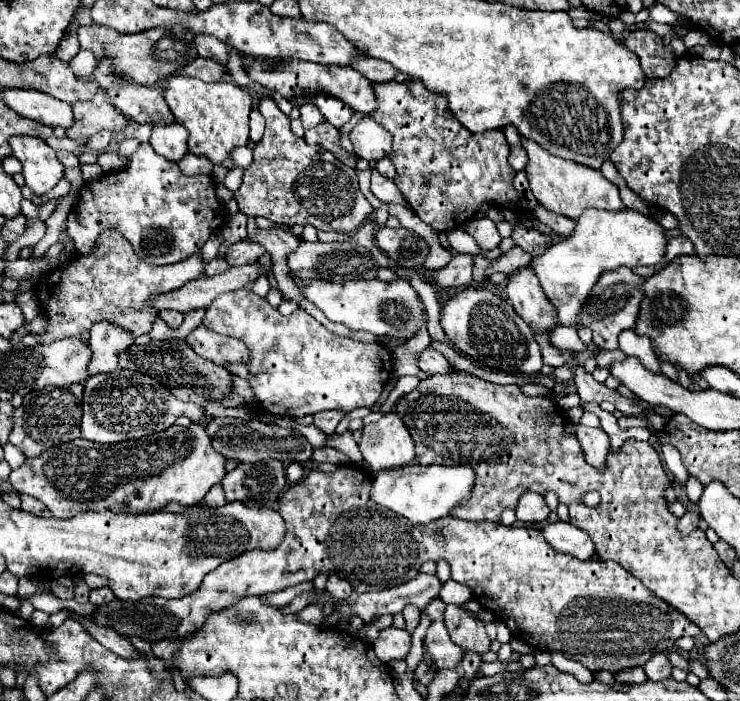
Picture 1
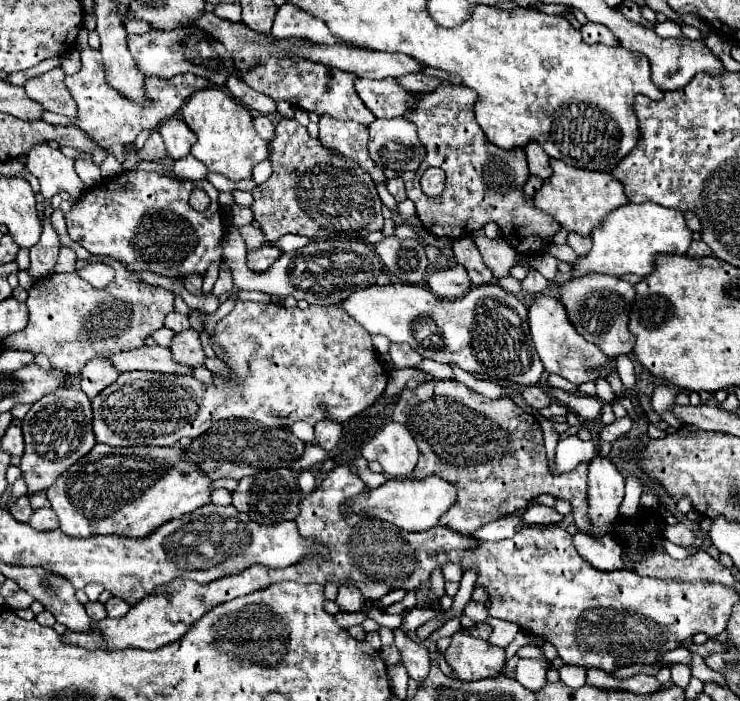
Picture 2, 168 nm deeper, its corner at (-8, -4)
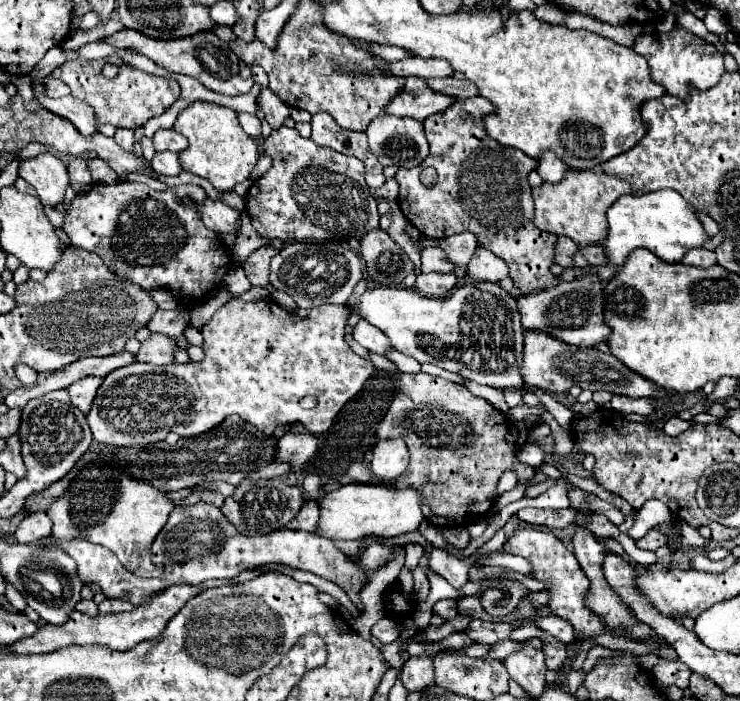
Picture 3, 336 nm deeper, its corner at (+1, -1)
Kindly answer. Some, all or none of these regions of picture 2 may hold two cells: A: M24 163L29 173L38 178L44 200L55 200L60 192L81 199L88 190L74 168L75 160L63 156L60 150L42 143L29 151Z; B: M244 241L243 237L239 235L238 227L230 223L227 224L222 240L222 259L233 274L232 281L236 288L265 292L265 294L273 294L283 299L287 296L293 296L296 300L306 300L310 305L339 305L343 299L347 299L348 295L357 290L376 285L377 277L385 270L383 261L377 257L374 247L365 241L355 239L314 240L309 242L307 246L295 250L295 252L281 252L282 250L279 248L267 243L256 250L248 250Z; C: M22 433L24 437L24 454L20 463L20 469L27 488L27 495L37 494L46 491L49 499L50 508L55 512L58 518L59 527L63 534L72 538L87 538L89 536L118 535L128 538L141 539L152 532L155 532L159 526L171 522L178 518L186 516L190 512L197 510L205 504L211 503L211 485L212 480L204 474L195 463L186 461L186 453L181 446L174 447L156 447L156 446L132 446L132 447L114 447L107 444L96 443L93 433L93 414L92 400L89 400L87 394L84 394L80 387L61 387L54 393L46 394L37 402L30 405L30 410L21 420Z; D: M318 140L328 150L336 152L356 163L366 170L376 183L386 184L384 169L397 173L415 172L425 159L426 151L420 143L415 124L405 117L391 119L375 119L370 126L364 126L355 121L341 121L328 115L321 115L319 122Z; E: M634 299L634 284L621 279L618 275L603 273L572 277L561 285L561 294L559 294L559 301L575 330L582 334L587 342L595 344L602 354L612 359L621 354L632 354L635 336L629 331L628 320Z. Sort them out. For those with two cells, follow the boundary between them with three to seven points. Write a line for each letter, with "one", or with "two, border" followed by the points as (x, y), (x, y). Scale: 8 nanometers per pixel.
A: one
B: two, border (248, 250), (245, 255), (245, 263), (253, 271), (258, 272), (266, 270), (282, 252)
C: two, border (95, 442), (82, 457), (45, 490)
D: two, border (368, 127), (368, 153), (379, 166), (384, 168)
E: one

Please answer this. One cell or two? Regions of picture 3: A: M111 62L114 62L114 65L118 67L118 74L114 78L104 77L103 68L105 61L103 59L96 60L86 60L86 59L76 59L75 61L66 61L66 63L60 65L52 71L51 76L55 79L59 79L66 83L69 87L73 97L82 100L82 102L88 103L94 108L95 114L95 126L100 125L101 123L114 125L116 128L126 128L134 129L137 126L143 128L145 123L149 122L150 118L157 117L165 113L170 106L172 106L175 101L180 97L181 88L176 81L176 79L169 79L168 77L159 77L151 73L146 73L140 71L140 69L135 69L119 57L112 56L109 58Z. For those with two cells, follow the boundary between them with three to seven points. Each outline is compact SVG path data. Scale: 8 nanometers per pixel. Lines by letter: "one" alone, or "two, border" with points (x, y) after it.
A: one

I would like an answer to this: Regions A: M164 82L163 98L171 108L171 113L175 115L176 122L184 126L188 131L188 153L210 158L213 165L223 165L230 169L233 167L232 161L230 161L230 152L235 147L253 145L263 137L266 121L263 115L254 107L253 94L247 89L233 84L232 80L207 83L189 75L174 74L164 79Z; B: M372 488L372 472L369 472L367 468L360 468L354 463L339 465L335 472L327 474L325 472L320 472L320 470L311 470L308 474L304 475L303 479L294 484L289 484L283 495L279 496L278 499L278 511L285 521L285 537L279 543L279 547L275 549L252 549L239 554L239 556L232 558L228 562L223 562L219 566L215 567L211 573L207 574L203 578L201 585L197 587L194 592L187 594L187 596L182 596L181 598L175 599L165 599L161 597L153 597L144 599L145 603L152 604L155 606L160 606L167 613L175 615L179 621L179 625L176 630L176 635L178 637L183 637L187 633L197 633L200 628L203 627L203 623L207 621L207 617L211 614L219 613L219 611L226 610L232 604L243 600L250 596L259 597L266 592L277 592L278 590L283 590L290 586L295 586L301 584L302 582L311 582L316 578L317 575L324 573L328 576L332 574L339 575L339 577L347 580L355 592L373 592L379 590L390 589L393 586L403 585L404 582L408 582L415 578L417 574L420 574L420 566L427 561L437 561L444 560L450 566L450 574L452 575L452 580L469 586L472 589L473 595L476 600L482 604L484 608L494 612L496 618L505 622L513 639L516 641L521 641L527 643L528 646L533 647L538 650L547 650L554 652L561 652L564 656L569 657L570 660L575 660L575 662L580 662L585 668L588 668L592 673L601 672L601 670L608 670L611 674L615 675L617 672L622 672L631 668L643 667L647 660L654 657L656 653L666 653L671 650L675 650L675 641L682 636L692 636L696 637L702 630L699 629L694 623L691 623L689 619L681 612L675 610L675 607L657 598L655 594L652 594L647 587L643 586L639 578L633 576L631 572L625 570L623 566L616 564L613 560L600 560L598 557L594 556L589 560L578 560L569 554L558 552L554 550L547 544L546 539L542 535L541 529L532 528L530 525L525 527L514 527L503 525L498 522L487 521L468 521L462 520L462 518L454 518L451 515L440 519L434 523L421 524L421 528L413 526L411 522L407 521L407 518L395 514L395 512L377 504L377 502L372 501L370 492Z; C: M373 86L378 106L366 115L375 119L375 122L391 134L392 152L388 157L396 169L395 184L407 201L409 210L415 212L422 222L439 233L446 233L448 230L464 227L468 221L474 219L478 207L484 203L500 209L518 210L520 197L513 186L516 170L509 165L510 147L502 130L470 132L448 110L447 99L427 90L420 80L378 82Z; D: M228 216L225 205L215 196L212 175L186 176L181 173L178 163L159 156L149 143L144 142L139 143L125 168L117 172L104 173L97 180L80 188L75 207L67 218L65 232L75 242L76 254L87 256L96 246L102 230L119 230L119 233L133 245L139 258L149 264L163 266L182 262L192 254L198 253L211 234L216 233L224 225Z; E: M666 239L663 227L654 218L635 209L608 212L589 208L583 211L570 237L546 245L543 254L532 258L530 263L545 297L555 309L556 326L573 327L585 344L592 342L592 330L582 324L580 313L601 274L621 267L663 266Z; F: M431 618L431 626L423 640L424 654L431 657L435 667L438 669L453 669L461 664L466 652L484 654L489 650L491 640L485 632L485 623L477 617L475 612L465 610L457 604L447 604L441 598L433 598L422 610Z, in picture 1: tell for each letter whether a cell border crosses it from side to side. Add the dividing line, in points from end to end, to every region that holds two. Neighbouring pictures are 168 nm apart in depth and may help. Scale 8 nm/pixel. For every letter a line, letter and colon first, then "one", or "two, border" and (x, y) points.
A: two, border (254, 107), (249, 113), (248, 137), (250, 143)
B: one
C: one
D: one
E: one
F: two, border (446, 605), (443, 610), (443, 621), (447, 633), (452, 641), (466, 651)

